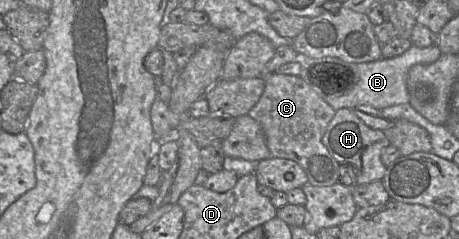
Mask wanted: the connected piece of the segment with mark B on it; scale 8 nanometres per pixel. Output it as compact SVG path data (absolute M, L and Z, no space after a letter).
M437 45L429 47L411 47L403 54L390 58L381 58L377 61L363 63L348 63L336 57L321 58L325 62L337 63L348 67L354 73L354 79L349 88L334 92L332 94L324 94L319 92L321 98L326 101L335 111L343 108L353 108L356 106L371 106L376 109L384 109L393 107L393 105L403 105L409 103L409 93L407 90L406 79L410 68L417 64L431 64L438 60L441 51Z

